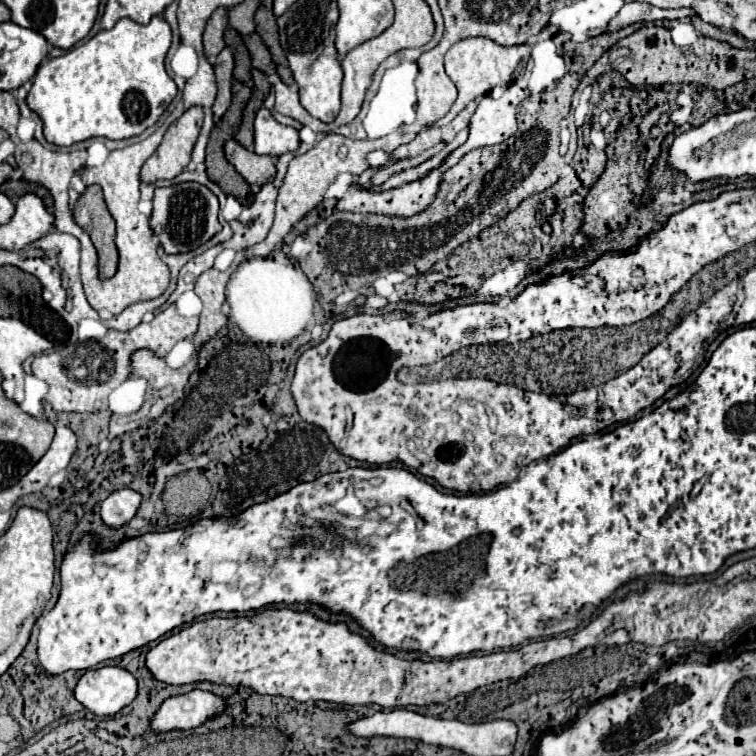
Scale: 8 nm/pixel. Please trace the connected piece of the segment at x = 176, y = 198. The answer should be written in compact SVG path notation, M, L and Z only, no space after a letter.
M183 182L167 188L155 188L151 228L167 254L189 252L205 244L221 230L217 210L219 210L217 196L207 186L201 186L197 182Z

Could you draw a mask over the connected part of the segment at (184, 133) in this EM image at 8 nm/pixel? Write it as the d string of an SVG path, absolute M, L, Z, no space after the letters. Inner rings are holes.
M189 108L165 132L157 152L141 168L141 182L153 184L157 180L171 180L189 164L191 148L203 124L203 110Z

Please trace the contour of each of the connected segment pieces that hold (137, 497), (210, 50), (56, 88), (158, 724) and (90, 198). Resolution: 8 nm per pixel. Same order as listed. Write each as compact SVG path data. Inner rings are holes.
M121 488L111 492L103 502L101 502L101 518L109 526L123 526L129 522L137 508L141 504L141 494L131 490L131 488Z
M217 8L215 14L211 14L205 32L203 32L203 46L205 46L205 56L215 58L223 48L223 32L227 26L227 8Z
M161 16L151 18L145 26L133 22L131 18L121 18L111 30L97 32L83 46L45 60L33 78L33 86L27 94L27 106L41 118L47 142L71 146L95 136L117 140L141 134L145 128L153 126L177 92L175 82L165 72L165 54L169 46L171 28Z
M191 690L187 694L169 696L149 718L149 732L165 734L171 730L193 730L225 714L225 710L227 700L213 692Z
M89 186L79 200L75 202L73 208L73 218L75 222L91 236L95 250L99 254L99 278L111 278L117 272L117 250L115 250L115 220L111 218L105 202L103 202L103 192L99 190L99 186Z

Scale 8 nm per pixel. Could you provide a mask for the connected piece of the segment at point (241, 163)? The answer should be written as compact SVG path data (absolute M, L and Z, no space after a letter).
M233 138L225 142L225 156L249 184L261 186L261 184L271 182L275 176L275 164L271 156L259 156L243 148Z

